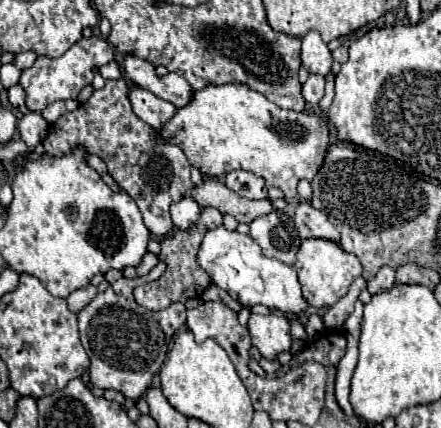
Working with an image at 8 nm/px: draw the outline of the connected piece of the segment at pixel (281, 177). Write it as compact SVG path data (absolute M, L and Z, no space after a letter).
M210 85L202 91L194 93L190 105L178 109L178 113L170 119L170 123L160 131L160 135L178 145L188 161L200 169L206 177L222 177L234 169L246 169L260 177L264 177L268 187L278 187L284 191L286 199L296 197L296 185L300 179L312 181L318 169L326 159L326 151L330 147L330 127L326 119L318 113L308 111L288 111L266 99L262 93L248 89L246 85Z

